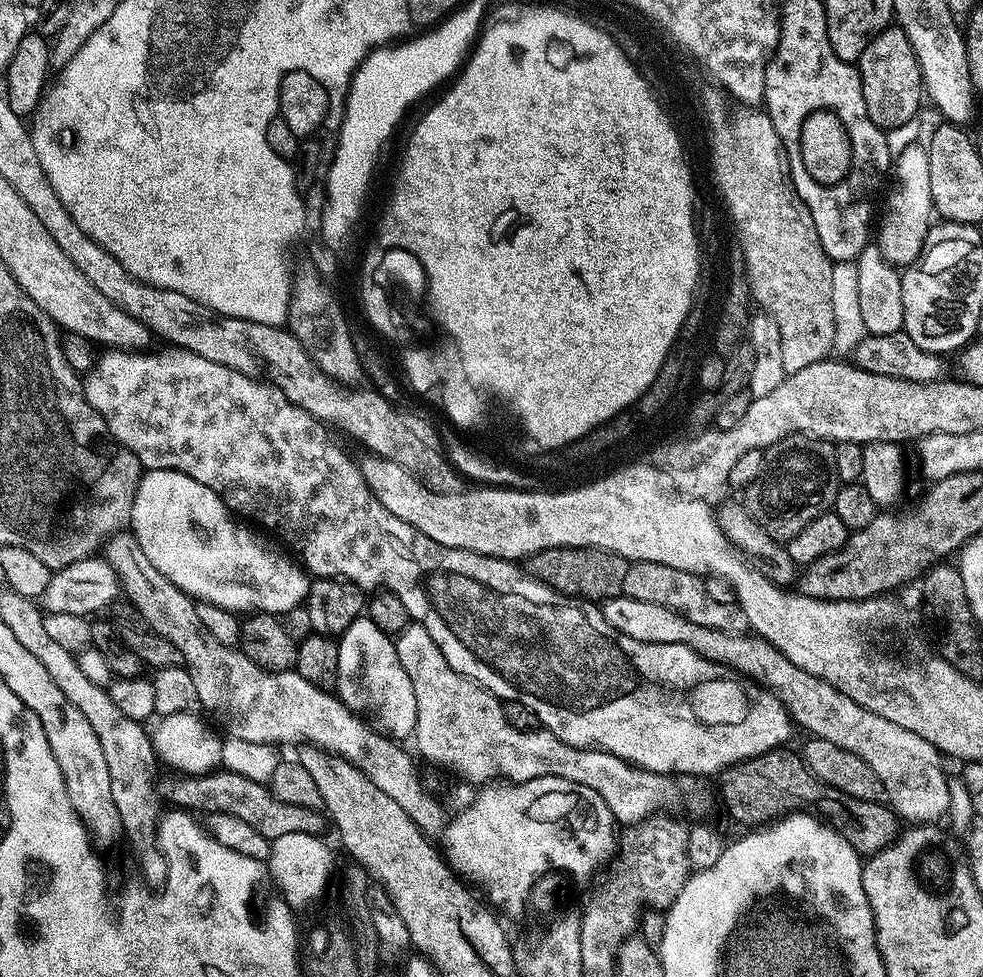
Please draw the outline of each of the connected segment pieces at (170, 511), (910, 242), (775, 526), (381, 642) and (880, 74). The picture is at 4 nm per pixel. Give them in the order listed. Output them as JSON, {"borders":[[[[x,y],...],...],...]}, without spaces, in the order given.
{"borders":[[[[148,470],[140,477],[140,485],[134,494],[130,531],[132,535],[136,537],[138,546],[142,546],[142,554],[146,554],[146,558],[150,558],[150,563],[154,565],[154,570],[158,570],[158,574],[170,578],[170,582],[174,582],[174,586],[181,588],[181,590],[184,591],[187,596],[191,596],[193,600],[205,604],[213,604],[214,606],[222,606],[226,610],[237,614],[255,614],[258,612],[287,614],[292,608],[301,607],[308,599],[308,586],[310,583],[309,573],[305,571],[287,551],[284,551],[285,553],[279,552],[279,550],[264,537],[267,535],[265,535],[263,531],[257,530],[255,527],[252,527],[253,529],[247,528],[247,526],[252,527],[237,519],[232,509],[224,505],[224,500],[221,496],[214,494],[214,490],[210,490],[210,486],[202,486],[202,482],[194,482],[194,478],[190,478],[184,472],[175,472],[174,470]]],[[[923,143],[908,144],[894,156],[894,176],[896,185],[888,196],[888,205],[884,208],[884,217],[879,217],[878,227],[874,232],[874,244],[879,248],[886,262],[897,266],[907,266],[920,257],[924,251],[924,239],[928,229],[934,223],[934,209],[930,194],[930,158]]],[[[787,436],[774,446],[763,449],[764,469],[762,474],[746,490],[746,507],[750,515],[760,523],[762,530],[770,534],[772,540],[787,542],[803,530],[814,518],[829,511],[835,505],[836,495],[841,490],[836,461],[836,444],[831,440],[817,440],[815,436]]],[[[367,614],[350,622],[350,626],[338,638],[338,678],[334,692],[350,711],[361,717],[370,718],[376,731],[383,732],[385,736],[397,742],[407,741],[407,736],[409,739],[416,731],[418,698],[414,698],[414,686],[410,683],[410,674],[406,674],[402,666],[395,639],[378,630],[378,626],[374,626],[374,622]]],[[[889,26],[879,32],[862,50],[858,61],[858,71],[862,82],[862,98],[866,98],[866,114],[870,114],[870,122],[880,128],[891,130],[908,124],[916,116],[920,108],[920,96],[925,95],[924,80],[920,77],[920,59],[914,54],[914,46],[910,38],[898,26]]]]}

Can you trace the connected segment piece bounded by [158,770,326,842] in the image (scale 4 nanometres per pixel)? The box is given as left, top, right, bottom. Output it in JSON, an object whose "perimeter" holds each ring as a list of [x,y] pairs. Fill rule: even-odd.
{"perimeter":[[[224,771],[208,772],[204,776],[176,774],[171,777],[173,780],[161,779],[158,784],[161,797],[167,803],[168,800],[172,803],[169,805],[193,814],[234,814],[234,818],[242,818],[242,822],[258,830],[258,834],[262,834],[262,838],[270,842],[282,838],[282,834],[320,836],[323,833],[326,816],[319,807],[294,806],[275,796],[268,784],[259,784],[254,782],[254,778],[246,778],[243,771]]]}

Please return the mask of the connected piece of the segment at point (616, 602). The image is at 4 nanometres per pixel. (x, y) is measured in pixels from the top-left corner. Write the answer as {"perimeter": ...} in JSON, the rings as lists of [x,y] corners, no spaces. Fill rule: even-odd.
{"perimeter":[[[623,594],[603,601],[602,611],[616,630],[630,634],[630,638],[638,642],[686,646],[702,658],[725,664],[727,668],[733,668],[741,676],[767,688],[784,703],[788,715],[808,734],[826,738],[826,742],[834,742],[834,746],[842,746],[842,750],[858,754],[858,758],[862,758],[862,762],[866,762],[866,766],[882,778],[882,786],[886,786],[888,795],[887,803],[897,817],[912,820],[908,822],[920,826],[928,826],[947,817],[950,780],[936,765],[937,750],[926,742],[926,738],[918,738],[914,730],[902,730],[902,726],[894,726],[894,722],[878,718],[878,714],[858,706],[854,698],[846,698],[846,694],[830,686],[830,682],[814,678],[814,674],[806,674],[806,670],[794,666],[794,662],[790,662],[790,658],[782,655],[770,641],[755,634],[723,632],[710,626],[698,626],[698,622],[690,622],[690,618],[667,608],[665,604],[642,602]]]}

